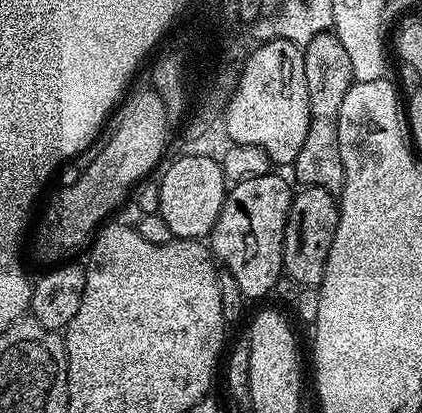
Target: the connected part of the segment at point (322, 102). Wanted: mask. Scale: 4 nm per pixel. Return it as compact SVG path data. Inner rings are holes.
M333 30L316 34L303 51L303 74L307 74L307 98L311 106L311 118L307 126L307 138L303 141L303 150L299 150L294 158L291 171L297 175L298 185L322 188L337 194L345 184L343 158L339 158L339 106L343 106L347 90L355 83L351 62L347 58L347 50L343 50L343 42L339 42L336 31Z

